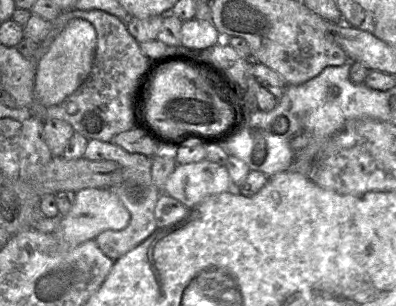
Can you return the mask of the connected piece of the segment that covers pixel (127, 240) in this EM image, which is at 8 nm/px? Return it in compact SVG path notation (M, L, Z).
M90 139L83 158L92 161L114 161L123 168L122 180L113 187L104 187L111 189L120 199L122 204L130 214L128 225L120 230L105 230L98 234L94 240L101 251L112 260L116 261L127 252L134 249L152 233L157 230L155 220L155 206L161 194L161 191L155 186L151 177L151 157L139 153L131 153L124 148L116 145L112 141L101 141Z

